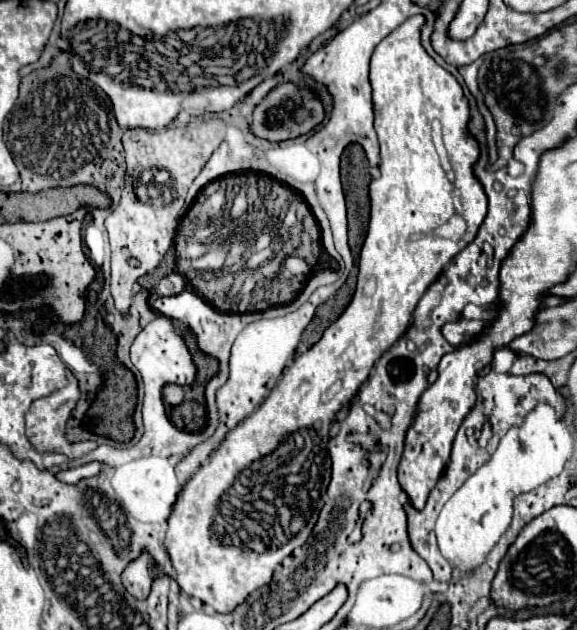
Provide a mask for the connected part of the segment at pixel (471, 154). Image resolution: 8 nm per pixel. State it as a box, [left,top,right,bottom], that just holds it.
[164,16,488,614]

